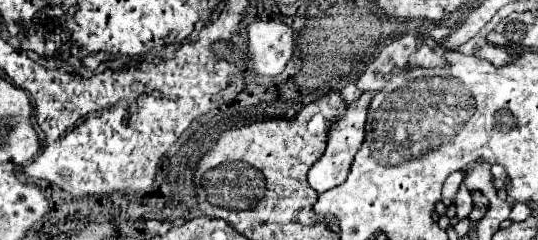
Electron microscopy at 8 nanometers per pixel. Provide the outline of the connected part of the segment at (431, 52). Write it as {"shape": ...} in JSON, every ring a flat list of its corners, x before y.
{"shape":[[423,45,417,49,417,53,411,57,411,63,407,63,407,69,413,69,413,67,445,67,447,61,437,55,437,51,429,45]]}

